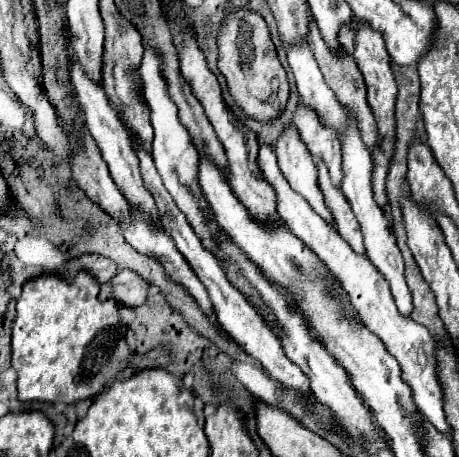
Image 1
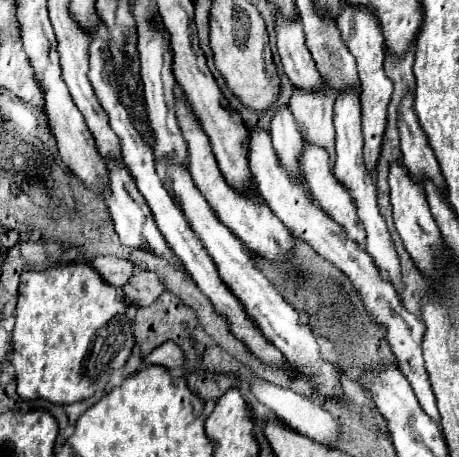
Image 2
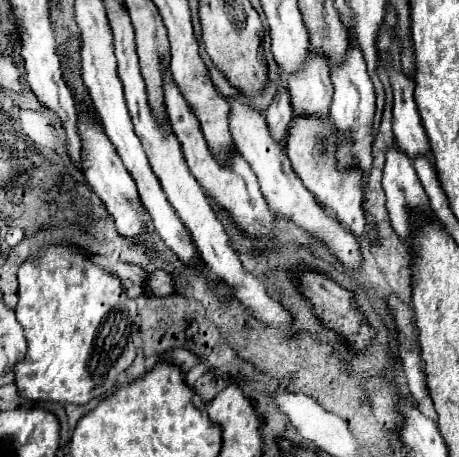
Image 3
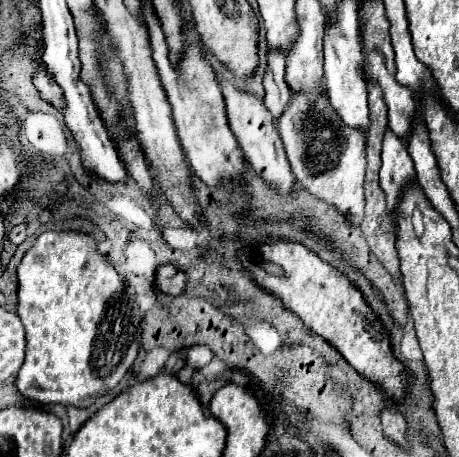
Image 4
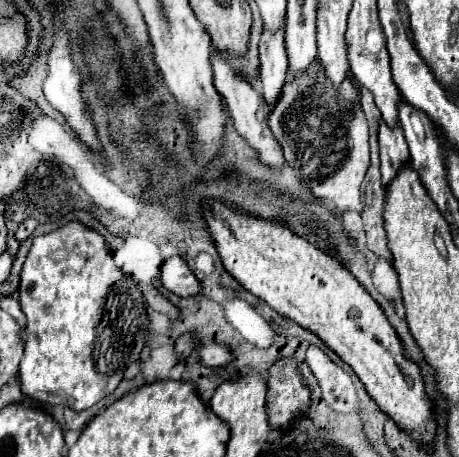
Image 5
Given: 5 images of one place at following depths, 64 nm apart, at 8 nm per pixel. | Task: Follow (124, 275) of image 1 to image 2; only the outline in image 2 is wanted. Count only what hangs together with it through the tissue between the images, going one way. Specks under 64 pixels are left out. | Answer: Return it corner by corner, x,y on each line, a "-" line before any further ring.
142,270
130,278
130,282
122,288
124,296
128,302
138,304
138,306
148,306
152,304
162,292
166,292
166,286
162,278
156,272

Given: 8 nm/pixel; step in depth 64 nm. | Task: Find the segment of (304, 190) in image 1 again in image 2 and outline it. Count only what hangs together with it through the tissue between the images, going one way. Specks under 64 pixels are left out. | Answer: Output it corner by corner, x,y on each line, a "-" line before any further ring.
288,106
274,110
272,122
270,122
270,136
272,136
274,150
280,158
280,162
284,164
284,168
294,178
302,180
302,176
298,172
298,154
302,148
302,136
298,132
298,126
296,126
294,116
288,110

